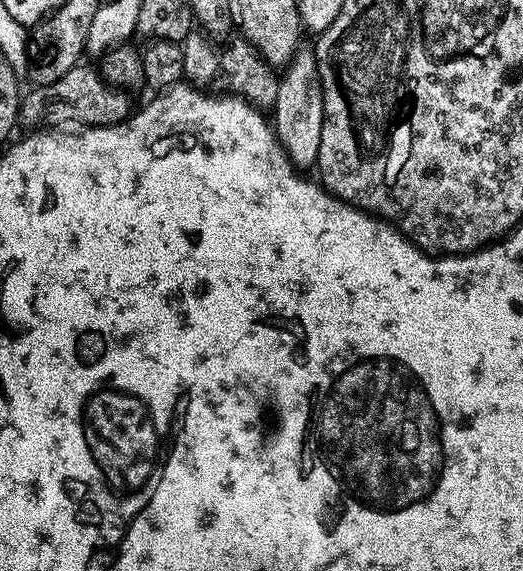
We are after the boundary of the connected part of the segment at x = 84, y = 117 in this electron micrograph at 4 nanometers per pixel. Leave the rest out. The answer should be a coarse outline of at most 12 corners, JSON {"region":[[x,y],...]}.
{"region":[[79,64],[23,95],[19,123],[101,128],[128,118],[125,89]]}

